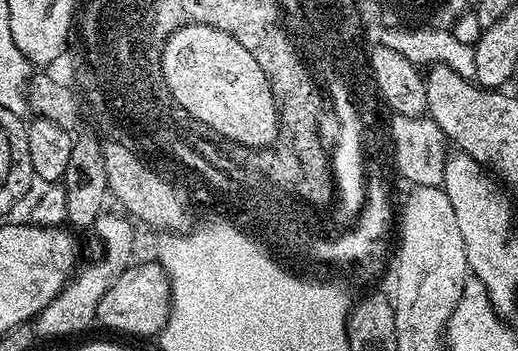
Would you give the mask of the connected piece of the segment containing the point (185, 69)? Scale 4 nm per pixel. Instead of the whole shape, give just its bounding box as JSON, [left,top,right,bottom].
[164,25,276,148]

